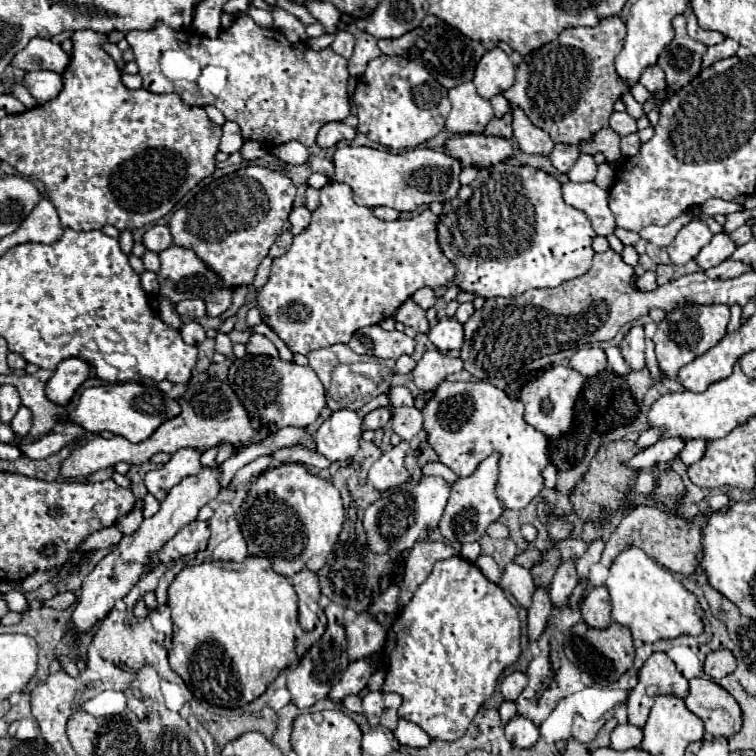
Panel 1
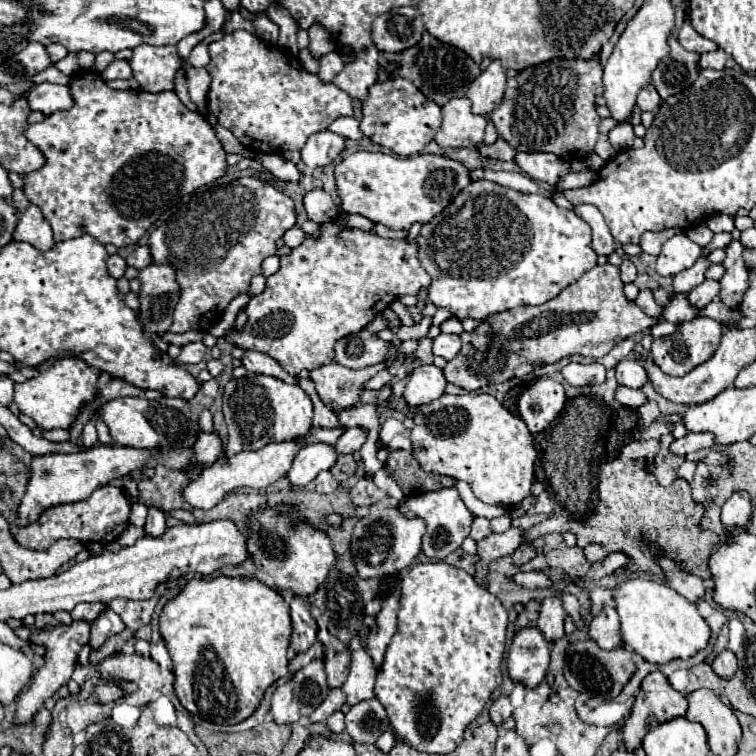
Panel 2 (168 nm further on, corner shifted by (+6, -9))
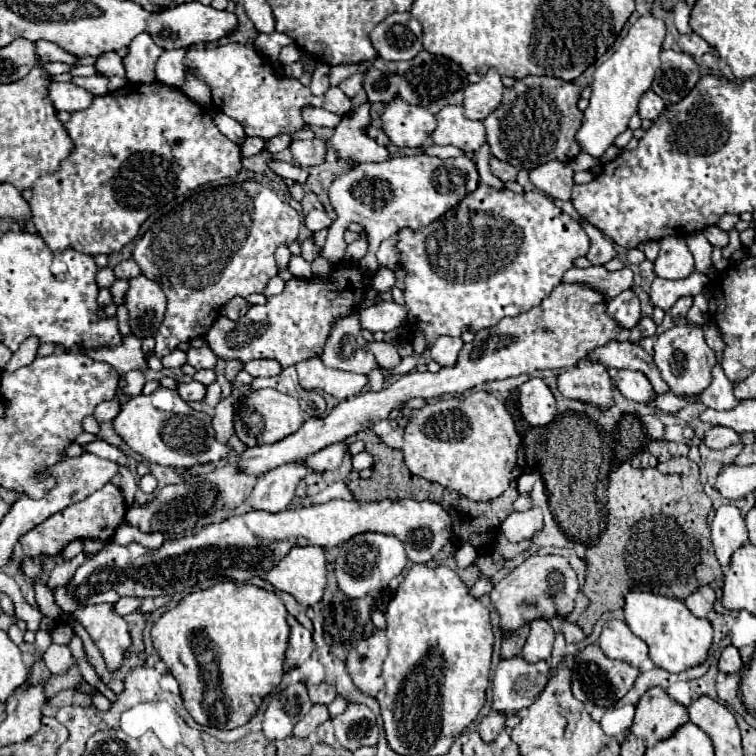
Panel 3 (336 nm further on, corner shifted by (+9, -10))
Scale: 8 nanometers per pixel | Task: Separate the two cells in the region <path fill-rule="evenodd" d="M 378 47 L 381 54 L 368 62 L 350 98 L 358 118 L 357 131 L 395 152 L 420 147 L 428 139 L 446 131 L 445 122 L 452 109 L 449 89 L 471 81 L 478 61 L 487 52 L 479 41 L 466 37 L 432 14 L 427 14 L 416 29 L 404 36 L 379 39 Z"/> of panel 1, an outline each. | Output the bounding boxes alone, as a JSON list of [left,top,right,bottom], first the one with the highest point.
[[378,14,487,90],[350,54,452,151]]

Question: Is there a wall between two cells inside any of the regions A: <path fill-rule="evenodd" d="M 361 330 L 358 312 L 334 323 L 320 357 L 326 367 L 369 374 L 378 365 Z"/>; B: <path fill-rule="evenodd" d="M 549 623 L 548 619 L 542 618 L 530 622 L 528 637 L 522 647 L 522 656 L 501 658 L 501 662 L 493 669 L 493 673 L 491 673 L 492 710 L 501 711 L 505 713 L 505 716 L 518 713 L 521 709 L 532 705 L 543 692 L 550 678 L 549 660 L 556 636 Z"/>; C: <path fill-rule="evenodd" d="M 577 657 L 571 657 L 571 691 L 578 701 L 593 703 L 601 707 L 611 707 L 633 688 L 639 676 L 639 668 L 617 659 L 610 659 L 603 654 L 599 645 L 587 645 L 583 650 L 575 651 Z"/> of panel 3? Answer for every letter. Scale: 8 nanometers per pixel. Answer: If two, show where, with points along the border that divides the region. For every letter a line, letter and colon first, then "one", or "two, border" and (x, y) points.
A: one
B: two, border (521, 657), (530, 662), (541, 659), (548, 661)
C: one

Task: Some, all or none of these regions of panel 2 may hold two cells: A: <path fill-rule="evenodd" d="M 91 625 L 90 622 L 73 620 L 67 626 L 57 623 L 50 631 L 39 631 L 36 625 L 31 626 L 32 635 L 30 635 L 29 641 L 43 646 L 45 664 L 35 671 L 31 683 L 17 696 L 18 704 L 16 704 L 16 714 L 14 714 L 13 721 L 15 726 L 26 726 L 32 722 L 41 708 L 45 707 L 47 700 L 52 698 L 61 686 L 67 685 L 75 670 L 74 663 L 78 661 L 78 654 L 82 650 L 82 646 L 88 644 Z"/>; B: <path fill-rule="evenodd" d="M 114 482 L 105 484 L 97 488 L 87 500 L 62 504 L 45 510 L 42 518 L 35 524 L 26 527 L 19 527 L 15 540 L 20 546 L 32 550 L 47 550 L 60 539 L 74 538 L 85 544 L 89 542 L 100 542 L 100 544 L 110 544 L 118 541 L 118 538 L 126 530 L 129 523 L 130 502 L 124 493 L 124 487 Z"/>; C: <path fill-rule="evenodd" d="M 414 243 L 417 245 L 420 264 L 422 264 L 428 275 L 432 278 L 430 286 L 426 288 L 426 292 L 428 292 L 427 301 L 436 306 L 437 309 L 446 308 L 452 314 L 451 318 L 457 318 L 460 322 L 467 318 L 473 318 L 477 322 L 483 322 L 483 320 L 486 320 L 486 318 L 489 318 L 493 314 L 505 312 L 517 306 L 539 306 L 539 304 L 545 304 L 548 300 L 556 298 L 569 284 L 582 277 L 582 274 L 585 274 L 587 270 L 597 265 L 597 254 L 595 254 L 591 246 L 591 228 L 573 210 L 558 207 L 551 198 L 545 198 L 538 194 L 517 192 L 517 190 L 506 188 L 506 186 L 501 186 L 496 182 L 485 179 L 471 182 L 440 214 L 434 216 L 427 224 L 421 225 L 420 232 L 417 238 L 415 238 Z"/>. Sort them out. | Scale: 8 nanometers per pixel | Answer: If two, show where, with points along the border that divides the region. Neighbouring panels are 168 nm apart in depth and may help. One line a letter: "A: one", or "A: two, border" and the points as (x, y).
A: one
B: one
C: one

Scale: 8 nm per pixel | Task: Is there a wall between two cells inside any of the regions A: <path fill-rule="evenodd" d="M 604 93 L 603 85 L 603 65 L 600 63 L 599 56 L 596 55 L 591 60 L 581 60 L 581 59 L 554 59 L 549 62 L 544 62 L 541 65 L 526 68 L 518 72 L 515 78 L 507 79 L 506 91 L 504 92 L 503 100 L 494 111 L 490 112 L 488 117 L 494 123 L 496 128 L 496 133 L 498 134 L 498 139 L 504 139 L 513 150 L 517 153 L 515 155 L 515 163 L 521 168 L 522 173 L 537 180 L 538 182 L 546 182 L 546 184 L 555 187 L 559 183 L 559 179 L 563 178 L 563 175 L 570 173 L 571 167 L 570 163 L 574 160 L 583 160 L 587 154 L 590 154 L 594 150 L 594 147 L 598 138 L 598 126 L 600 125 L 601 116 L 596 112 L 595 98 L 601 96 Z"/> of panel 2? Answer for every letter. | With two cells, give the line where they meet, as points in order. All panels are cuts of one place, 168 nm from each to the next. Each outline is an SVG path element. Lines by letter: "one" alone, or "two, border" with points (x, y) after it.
A: two, border (516, 152), (551, 152), (570, 162)

